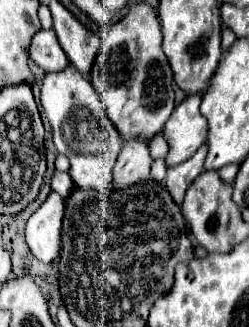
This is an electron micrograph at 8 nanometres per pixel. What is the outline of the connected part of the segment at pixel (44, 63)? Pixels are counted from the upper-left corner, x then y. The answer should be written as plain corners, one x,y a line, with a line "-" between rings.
41,29
31,39
29,55
45,73
55,73
55,71
61,71
69,65
65,53
63,53
63,47
59,45
59,39
55,37
55,31

